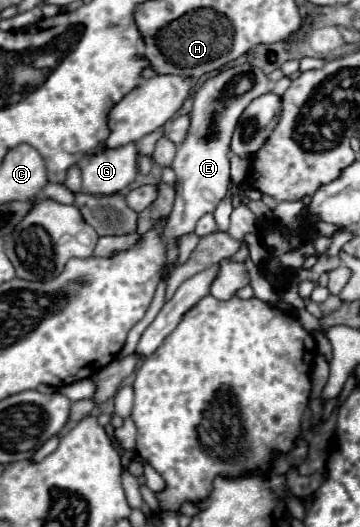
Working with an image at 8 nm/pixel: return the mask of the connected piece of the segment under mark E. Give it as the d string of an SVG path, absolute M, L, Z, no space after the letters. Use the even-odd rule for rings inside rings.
M245 63L239 67L229 67L219 75L207 79L203 87L193 97L191 111L191 129L183 145L179 145L175 159L171 163L177 175L177 197L173 211L169 215L169 223L165 229L165 237L169 241L167 255L169 263L177 261L177 243L175 239L195 231L195 223L227 197L229 187L229 137L243 113L243 109L257 97L269 93L269 77L261 69Z

